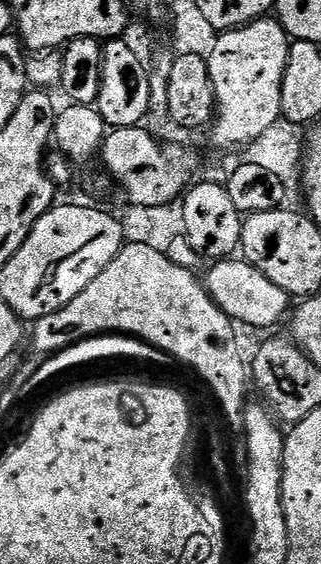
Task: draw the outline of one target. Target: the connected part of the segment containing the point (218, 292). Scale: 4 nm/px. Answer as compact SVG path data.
M228 258L214 261L205 275L207 292L217 302L217 306L233 322L248 324L251 328L271 328L288 319L293 308L292 297L281 286L269 282L261 270L254 268L248 260Z

